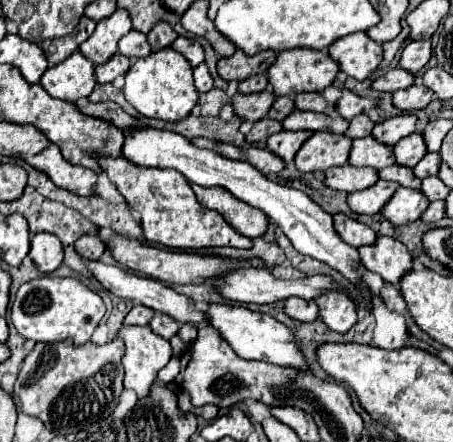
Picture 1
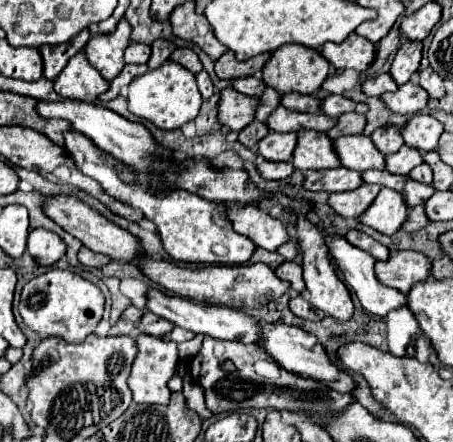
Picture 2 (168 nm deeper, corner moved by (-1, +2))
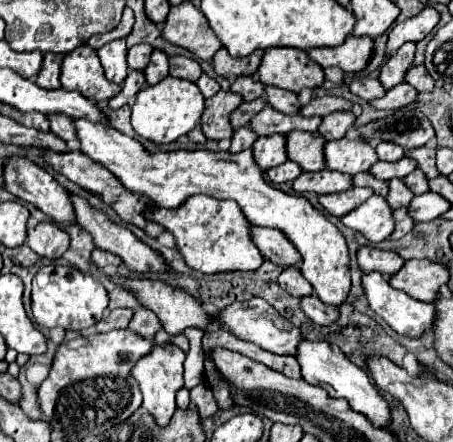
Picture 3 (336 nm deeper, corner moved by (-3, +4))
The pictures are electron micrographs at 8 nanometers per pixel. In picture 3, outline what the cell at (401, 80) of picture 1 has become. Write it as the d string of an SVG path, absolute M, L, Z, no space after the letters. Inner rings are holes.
M371 77L369 79L355 79L355 81L351 81L349 89L351 89L351 93L355 93L361 99L367 99L367 101L383 97L387 93L387 89L377 79L371 79Z

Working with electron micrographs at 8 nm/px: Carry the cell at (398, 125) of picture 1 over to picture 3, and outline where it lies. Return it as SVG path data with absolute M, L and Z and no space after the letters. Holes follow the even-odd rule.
M379 143L377 145L377 155L383 161L399 161L405 155L405 151L397 143Z

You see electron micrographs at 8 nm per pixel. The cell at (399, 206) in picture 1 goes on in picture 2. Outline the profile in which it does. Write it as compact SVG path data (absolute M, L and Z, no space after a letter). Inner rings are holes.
M381 189L375 201L369 205L365 213L361 213L359 221L383 235L393 235L399 231L407 217L409 207L403 201L403 195L393 189Z

